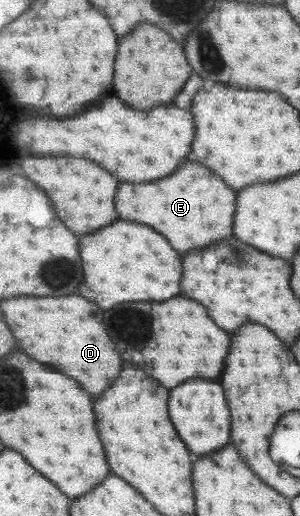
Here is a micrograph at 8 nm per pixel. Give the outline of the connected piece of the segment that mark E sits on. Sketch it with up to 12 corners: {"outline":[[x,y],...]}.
{"outline":[[185,161],[121,183],[121,220],[181,253],[234,235],[237,191]]}

